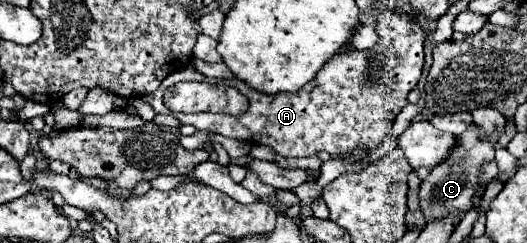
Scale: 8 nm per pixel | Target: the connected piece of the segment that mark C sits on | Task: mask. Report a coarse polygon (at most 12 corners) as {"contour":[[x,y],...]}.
{"contour":[[479,126],[433,168],[419,190],[429,220],[459,222],[473,208],[481,164],[499,134],[479,142]]}

